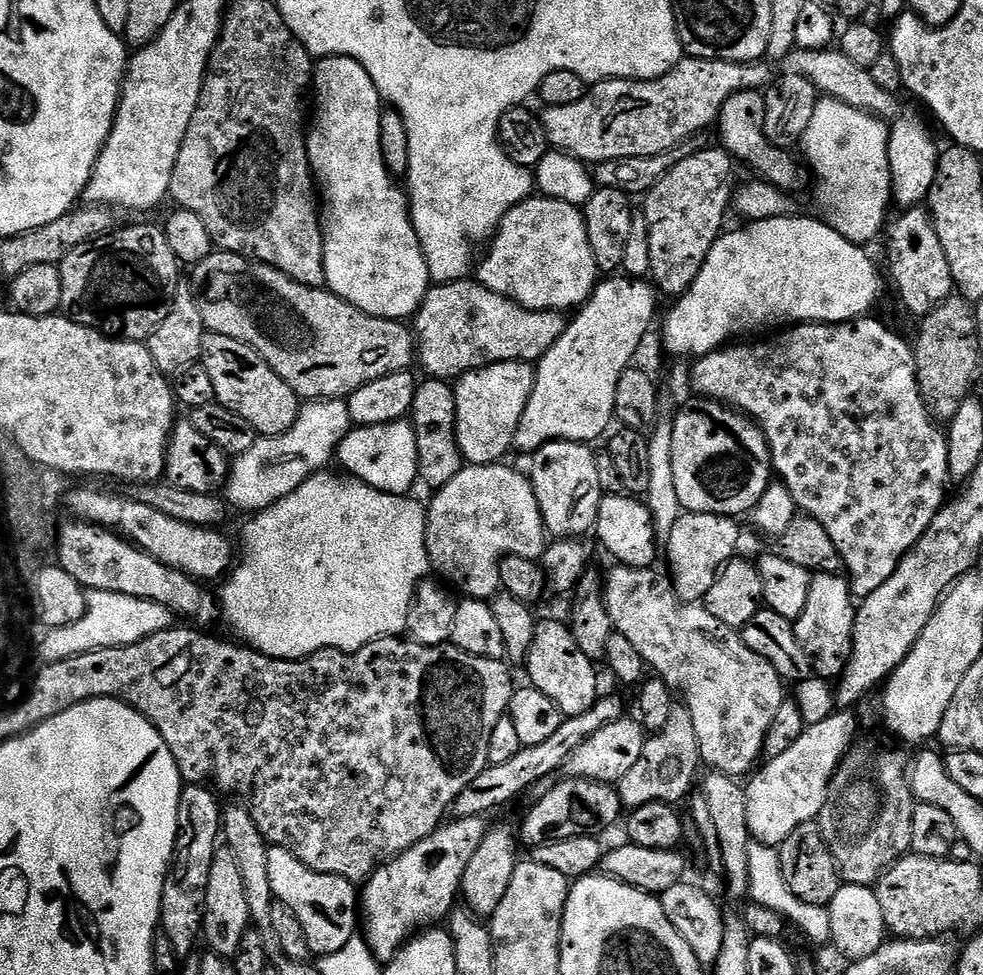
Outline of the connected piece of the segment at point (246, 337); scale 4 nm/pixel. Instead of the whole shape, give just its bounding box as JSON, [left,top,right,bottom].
[190,250,417,401]

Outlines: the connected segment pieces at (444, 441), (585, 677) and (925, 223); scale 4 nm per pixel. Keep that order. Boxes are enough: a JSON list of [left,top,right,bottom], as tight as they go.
[[410,378,462,490],[526,619,602,717],[886,207,954,318]]

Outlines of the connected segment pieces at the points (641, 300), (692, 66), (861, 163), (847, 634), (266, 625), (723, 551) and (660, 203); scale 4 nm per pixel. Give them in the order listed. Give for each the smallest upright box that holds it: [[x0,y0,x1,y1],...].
[[514,278,658,453],[544,55,774,166],[802,98,893,246],[794,572,855,681],[218,470,430,660],[666,511,740,604],[642,147,734,298]]

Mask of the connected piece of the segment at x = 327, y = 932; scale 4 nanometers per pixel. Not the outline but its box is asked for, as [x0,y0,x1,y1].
[266,847,358,957]

